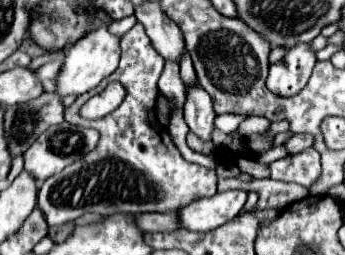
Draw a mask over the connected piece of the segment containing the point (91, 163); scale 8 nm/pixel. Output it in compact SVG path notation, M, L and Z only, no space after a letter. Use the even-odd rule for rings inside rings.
M138 22L132 30L128 30L122 36L120 66L108 78L104 78L96 88L78 96L76 102L70 108L66 108L66 122L96 128L100 132L100 144L94 152L86 154L80 164L72 164L72 166L64 168L60 174L54 174L50 180L44 180L44 184L40 186L38 206L42 208L48 226L72 222L84 212L96 212L100 216L110 216L110 214L116 214L116 212L128 212L128 214L136 214L136 216L144 214L144 212L172 212L172 210L178 212L186 204L192 204L198 198L216 194L216 174L214 174L214 170L208 170L208 168L198 166L198 164L190 164L190 172L188 172L188 162L182 158L178 148L172 144L170 134L158 134L158 124L154 124L154 122L156 122L158 78L160 78L162 68L164 68L162 56L152 48L150 38L146 36L142 24ZM110 82L122 82L124 84L126 96L124 96L122 104L114 112L106 114L104 118L98 118L98 120L82 118L78 110L82 108L84 100L102 92Z

